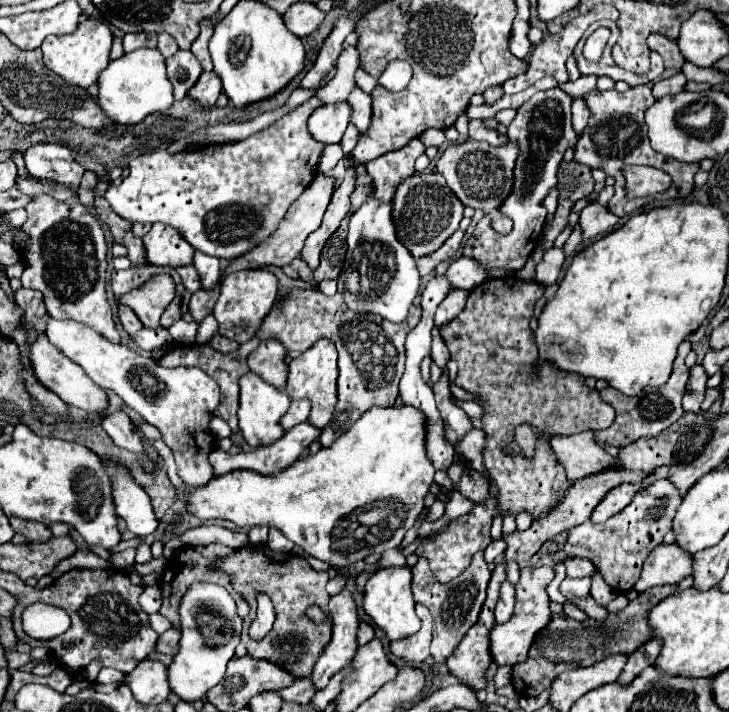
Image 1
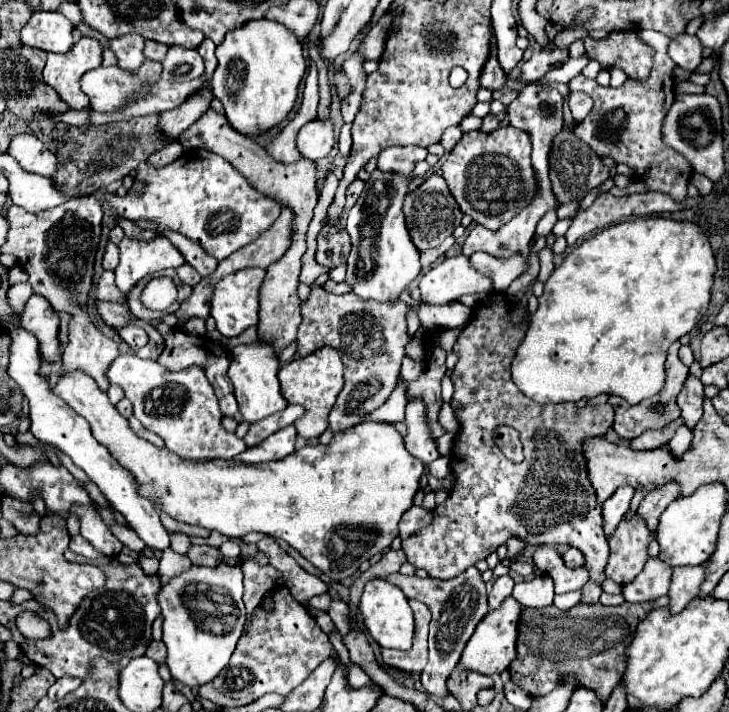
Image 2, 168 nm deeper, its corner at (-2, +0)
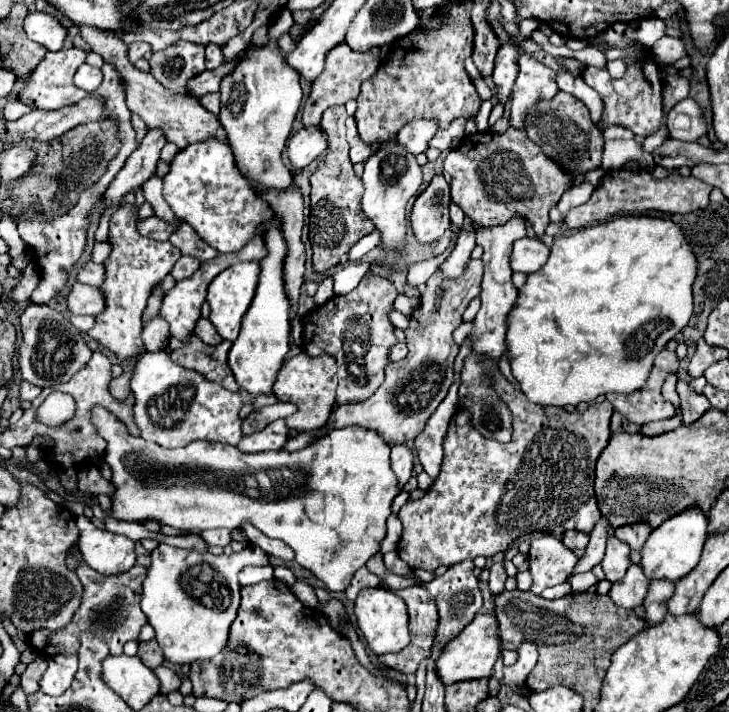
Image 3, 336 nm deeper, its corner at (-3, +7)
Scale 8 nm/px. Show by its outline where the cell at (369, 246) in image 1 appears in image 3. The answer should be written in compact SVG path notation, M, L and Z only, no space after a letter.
M385 144L365 162L363 184L365 194L361 198L361 212L373 222L375 230L379 230L381 250L395 256L403 254L407 248L407 202L421 186L421 166L405 148L397 144Z

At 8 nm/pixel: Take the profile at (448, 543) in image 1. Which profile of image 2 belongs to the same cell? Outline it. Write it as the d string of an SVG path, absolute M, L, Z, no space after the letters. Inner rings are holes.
M490 293L484 303L476 309L474 321L470 321L458 343L454 345L454 353L458 355L458 363L452 371L454 397L452 409L456 419L460 421L460 431L454 437L450 467L454 475L454 487L448 493L448 499L434 509L432 523L416 531L412 537L402 541L402 551L406 553L408 563L416 569L424 569L430 577L452 579L472 567L476 561L486 559L500 545L504 545L510 537L522 539L526 545L558 545L566 543L580 549L586 557L586 567L590 571L590 579L602 583L604 567L608 563L608 541L602 533L602 507L596 505L594 487L586 473L586 459L582 451L582 443L592 437L604 437L612 427L614 407L610 403L598 407L582 407L578 409L572 403L560 405L538 405L532 403L526 395L516 389L510 375L510 361L514 359L516 347L524 339L526 323L512 327L508 323L508 299L500 293ZM498 425L510 425L520 433L520 441L524 445L524 461L512 463L502 457L502 451L496 447L492 433Z

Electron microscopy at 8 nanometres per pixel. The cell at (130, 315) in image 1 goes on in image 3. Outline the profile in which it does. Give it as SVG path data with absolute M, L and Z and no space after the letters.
M75 282L73 290L67 298L69 310L73 314L91 314L91 316L99 316L105 310L105 296L101 296L99 288Z

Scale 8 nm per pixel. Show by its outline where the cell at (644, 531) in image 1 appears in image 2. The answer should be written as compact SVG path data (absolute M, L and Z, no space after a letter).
M632 513L628 521L622 521L614 535L608 539L610 555L606 565L606 577L618 585L630 583L648 561L646 547L654 539L654 533L646 529L646 523Z

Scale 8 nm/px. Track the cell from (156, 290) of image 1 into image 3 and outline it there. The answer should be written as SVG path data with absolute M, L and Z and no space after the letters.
M89 262L85 268L79 270L77 274L77 280L83 282L83 284L89 284L89 286L101 286L101 280L105 280L105 266L103 264L95 264L95 262Z

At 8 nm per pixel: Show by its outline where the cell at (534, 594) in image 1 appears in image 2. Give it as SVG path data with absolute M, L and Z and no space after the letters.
M508 597L498 609L490 611L476 627L474 635L466 643L458 667L464 671L476 671L482 675L496 675L508 669L510 661L516 657L516 625L520 619L520 603Z

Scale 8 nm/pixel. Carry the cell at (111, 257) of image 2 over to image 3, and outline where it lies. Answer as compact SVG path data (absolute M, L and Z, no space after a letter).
M95 242L95 248L93 248L93 262L95 264L103 264L105 258L109 258L109 252L111 252L111 246L109 242Z

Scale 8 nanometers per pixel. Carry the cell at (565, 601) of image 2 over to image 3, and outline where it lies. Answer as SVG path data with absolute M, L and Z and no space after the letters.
M583 572L583 574L573 574L569 582L571 582L573 592L587 592L589 586L597 582L597 578L593 576L593 572Z

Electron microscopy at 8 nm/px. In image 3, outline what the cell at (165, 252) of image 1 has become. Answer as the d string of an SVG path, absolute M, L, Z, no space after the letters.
M121 204L121 208L111 218L109 242L113 244L113 252L105 260L105 282L101 286L101 290L105 292L107 308L103 310L103 314L97 316L97 324L89 330L89 336L113 350L119 360L135 356L143 346L141 314L145 310L147 298L151 296L153 286L165 274L169 274L173 264L181 258L181 254L177 252L177 248L173 248L171 242L149 240L137 232L135 224L137 214L133 212L133 204Z

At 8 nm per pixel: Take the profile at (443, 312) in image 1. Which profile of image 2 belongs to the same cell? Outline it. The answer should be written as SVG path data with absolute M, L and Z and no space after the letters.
M452 301L448 305L428 305L422 303L418 309L418 319L420 319L420 327L422 329L430 329L432 327L444 327L444 329L454 329L464 325L470 319L472 309L464 307L458 301Z

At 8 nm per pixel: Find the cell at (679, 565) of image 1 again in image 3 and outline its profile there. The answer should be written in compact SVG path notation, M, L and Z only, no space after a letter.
M633 564L625 578L615 582L611 586L611 600L627 610L633 610L637 606L641 606L641 600L645 600L645 592L649 592L649 584L651 580L645 580L645 574L641 572L641 564Z

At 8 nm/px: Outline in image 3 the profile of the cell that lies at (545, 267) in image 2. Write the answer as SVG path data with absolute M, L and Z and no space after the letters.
M509 128L505 134L477 132L465 136L461 144L447 152L445 172L451 176L453 202L477 226L505 224L513 214L523 214L535 228L537 238L543 238L549 224L549 210L559 202L573 178L547 158L537 144L521 130Z

